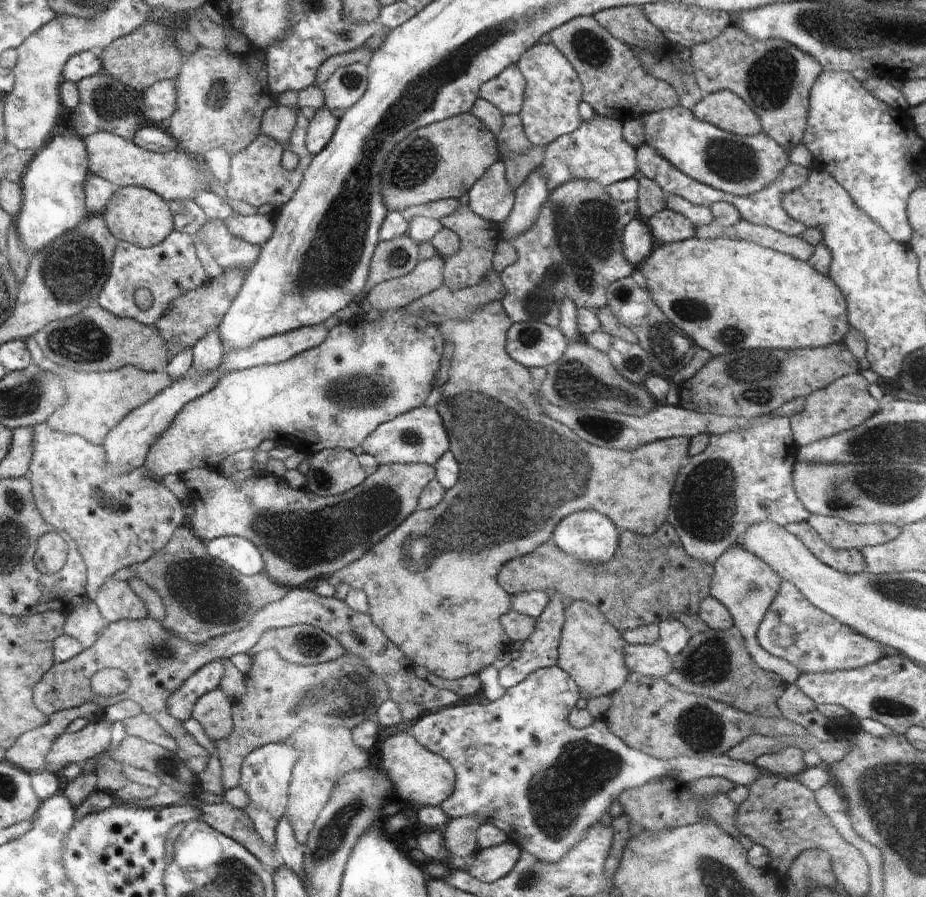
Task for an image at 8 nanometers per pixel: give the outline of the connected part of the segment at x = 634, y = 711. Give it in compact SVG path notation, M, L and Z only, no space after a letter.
M634 672L628 673L626 682L618 690L615 690L610 698L612 698L612 704L601 717L608 724L608 728L620 740L623 740L628 748L646 752L648 756L655 756L662 760L674 759L679 756L707 758L712 755L726 755L730 748L740 744L742 740L752 735L768 737L810 735L806 728L796 724L796 722L790 722L782 716L778 718L764 718L751 715L724 702L680 691L674 688L674 686L670 686L665 678Z

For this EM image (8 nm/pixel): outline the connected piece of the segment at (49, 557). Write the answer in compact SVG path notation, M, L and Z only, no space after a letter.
M51 531L42 536L38 543L36 556L37 567L42 568L46 574L54 574L64 566L64 560L68 558L68 548L65 539L60 532Z

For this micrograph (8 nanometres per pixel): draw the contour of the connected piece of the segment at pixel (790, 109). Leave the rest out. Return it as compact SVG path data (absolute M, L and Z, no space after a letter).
M733 24L726 26L718 36L690 46L689 51L700 92L707 95L729 90L739 96L760 118L762 131L786 152L802 143L810 91L823 71L810 54L784 39L754 40Z

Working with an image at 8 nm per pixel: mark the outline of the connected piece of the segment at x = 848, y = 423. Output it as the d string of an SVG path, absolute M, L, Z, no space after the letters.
M861 372L844 375L812 392L806 398L806 406L802 412L793 414L789 418L792 438L798 447L808 446L819 440L826 440L845 430L852 430L864 424L880 407L874 397L868 393L868 382Z

